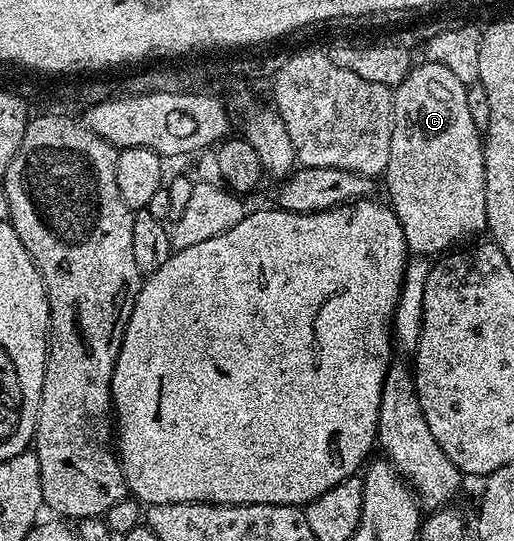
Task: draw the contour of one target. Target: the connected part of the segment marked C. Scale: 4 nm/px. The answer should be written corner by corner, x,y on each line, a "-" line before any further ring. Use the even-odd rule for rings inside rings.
431,60
423,61
424,63
413,66
408,77
401,82
400,86
396,87
393,101
393,131
392,142
389,150
389,161
383,171
383,180
386,179
386,189
388,191
388,203
394,210
394,215
401,221
404,229
403,242
409,252
417,256
436,257
454,246
463,244
460,243
479,232
482,233
486,228
485,212
485,194
484,194
484,165
483,165
483,149
481,132
474,123
469,112
468,104
466,104
467,84
464,84
448,69
448,67
438,64

